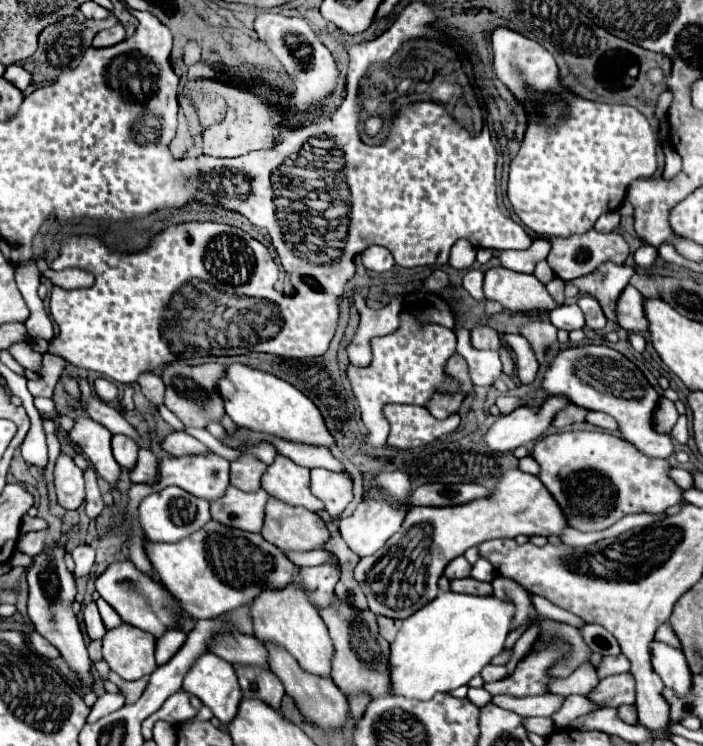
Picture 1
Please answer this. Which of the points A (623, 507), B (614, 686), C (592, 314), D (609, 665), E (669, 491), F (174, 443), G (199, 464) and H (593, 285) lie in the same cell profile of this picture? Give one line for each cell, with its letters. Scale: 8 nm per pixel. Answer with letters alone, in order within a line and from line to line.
A E
B
C
D
F
G
H

